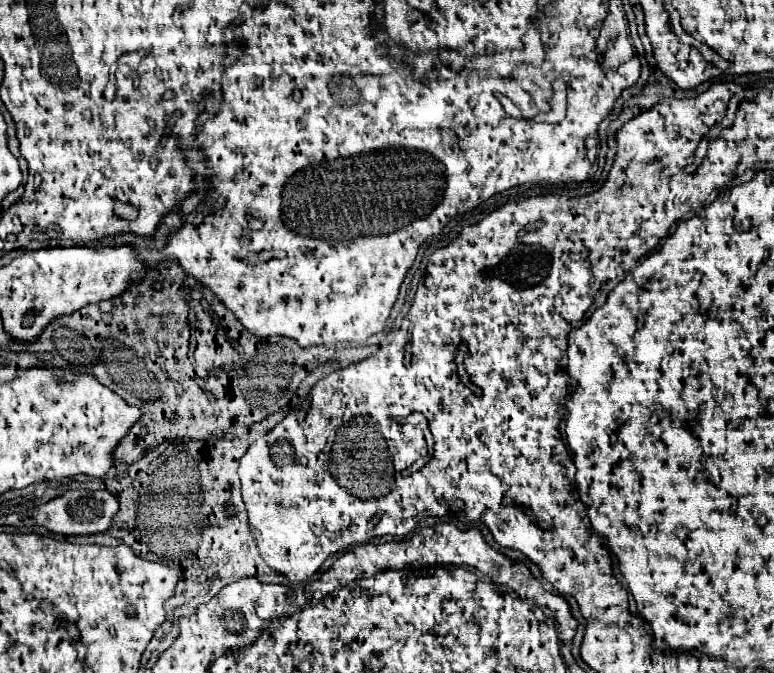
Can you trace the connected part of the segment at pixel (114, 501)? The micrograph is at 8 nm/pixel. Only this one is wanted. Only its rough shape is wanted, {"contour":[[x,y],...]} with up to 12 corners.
{"contour":[[66,491],[28,511],[50,533],[108,531],[110,491]]}

